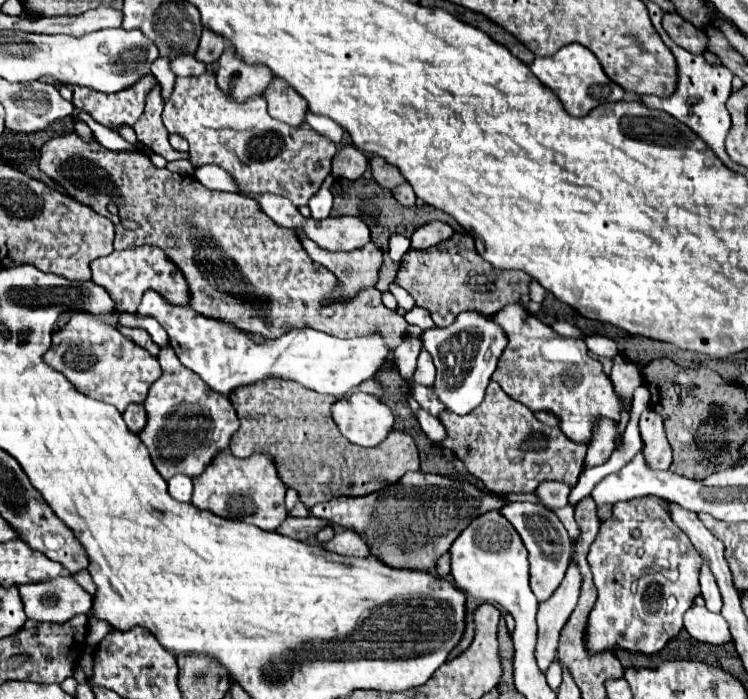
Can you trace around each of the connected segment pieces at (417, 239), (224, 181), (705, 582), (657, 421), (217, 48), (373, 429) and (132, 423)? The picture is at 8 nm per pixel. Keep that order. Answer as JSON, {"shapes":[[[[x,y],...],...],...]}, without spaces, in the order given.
{"shapes":[[[[432,221],[432,223],[426,223],[422,227],[418,227],[410,239],[410,251],[412,249],[428,249],[428,247],[434,247],[436,243],[448,239],[450,235],[454,233],[454,229],[448,225],[448,223],[442,223],[442,221]]],[[[204,165],[204,167],[196,169],[196,179],[198,179],[202,185],[210,187],[210,189],[236,193],[236,183],[232,181],[232,177],[230,177],[224,169],[220,169],[220,167],[216,167],[216,165]]],[[[706,563],[702,565],[700,587],[702,587],[702,597],[704,597],[704,601],[706,601],[706,607],[708,607],[712,613],[720,613],[720,607],[722,607],[720,591],[718,591],[718,585],[716,585],[716,581],[714,581],[714,575],[710,573],[710,569],[708,569]]],[[[646,409],[640,419],[640,429],[644,437],[646,465],[650,469],[668,469],[672,463],[672,449],[662,427],[662,417],[656,411]]],[[[204,29],[204,31],[202,31],[200,45],[198,45],[194,57],[196,57],[198,61],[202,61],[204,65],[208,65],[208,63],[216,63],[224,49],[226,49],[224,39],[222,39],[222,37],[216,37],[212,31]]],[[[352,393],[350,399],[332,403],[332,419],[348,441],[362,447],[380,445],[394,425],[392,411],[368,393]]],[[[128,405],[128,409],[124,411],[124,421],[132,433],[140,433],[140,429],[144,429],[146,425],[144,405]]]]}

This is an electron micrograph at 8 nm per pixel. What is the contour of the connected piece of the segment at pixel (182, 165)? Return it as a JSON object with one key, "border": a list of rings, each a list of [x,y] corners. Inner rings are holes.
{"border":[[[180,159],[180,161],[170,161],[166,167],[168,167],[170,171],[174,171],[174,173],[180,173],[180,175],[192,175],[192,173],[194,173],[194,167],[192,167],[186,159]]]}

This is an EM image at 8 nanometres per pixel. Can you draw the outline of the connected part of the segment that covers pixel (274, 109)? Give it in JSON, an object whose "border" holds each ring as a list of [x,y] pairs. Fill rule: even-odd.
{"border":[[[274,79],[266,93],[264,99],[268,103],[268,113],[270,117],[288,123],[290,127],[300,127],[306,117],[306,101],[302,95],[298,95],[290,85],[286,85],[282,79]]]}

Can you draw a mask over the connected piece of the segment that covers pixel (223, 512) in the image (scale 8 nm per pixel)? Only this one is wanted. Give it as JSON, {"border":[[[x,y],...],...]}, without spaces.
{"border":[[[220,451],[202,475],[194,477],[192,505],[208,509],[224,519],[252,523],[264,531],[276,531],[276,527],[288,517],[284,507],[286,485],[280,481],[274,459],[268,453],[252,453],[250,457],[234,457],[232,453]]]}

